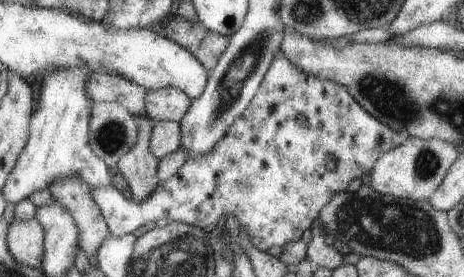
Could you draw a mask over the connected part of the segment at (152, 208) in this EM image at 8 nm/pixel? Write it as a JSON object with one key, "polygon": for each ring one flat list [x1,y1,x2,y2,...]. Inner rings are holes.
{"polygon":[[277,54,243,116,233,122,209,154,188,158,175,174,162,180,152,196,144,201,127,199,114,186,92,188,92,197,113,236,133,233,145,224,168,221,210,229,215,227,220,218,235,216,249,231,251,242,260,251,265,251,270,246,284,246,301,238,303,231,311,228,320,210,336,194,349,190,357,178,371,174,383,154,396,149,409,136,409,133,393,130,393,127,369,114,347,87,329,79,305,74,291,60]]}

